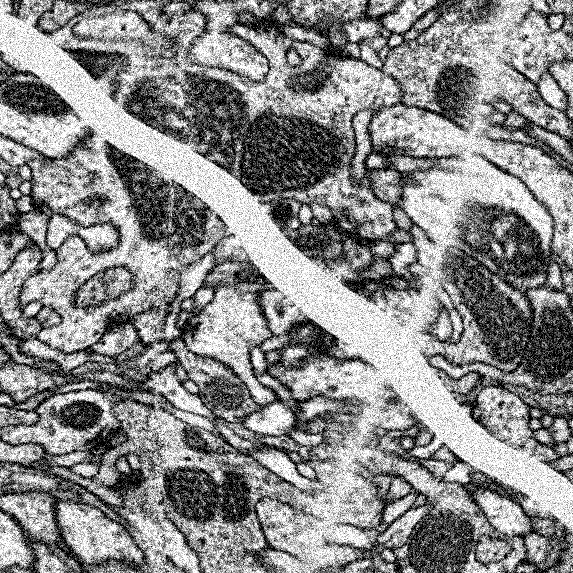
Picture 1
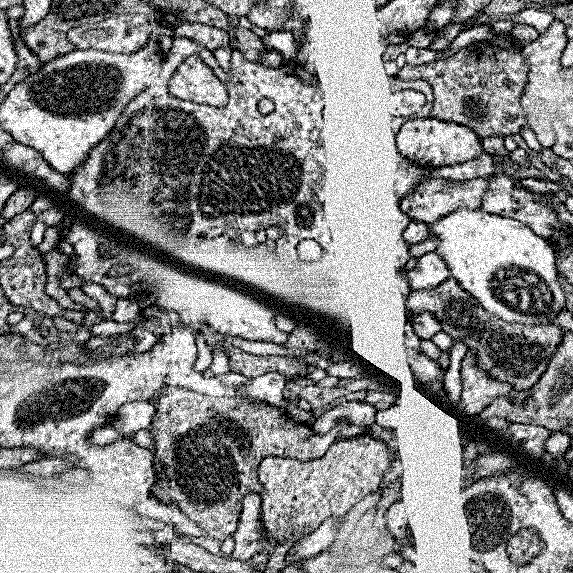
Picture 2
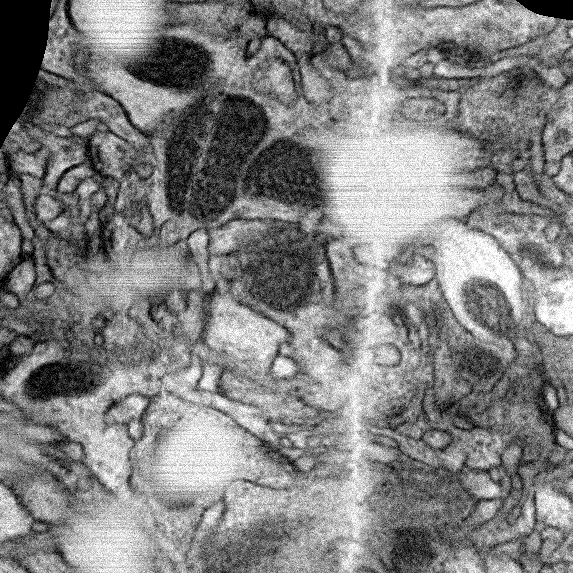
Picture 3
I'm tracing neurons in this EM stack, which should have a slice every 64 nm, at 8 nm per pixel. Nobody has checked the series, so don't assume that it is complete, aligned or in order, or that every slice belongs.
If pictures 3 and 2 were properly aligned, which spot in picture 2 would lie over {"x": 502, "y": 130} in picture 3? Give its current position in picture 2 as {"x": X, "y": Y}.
{"x": 482, "y": 108}

